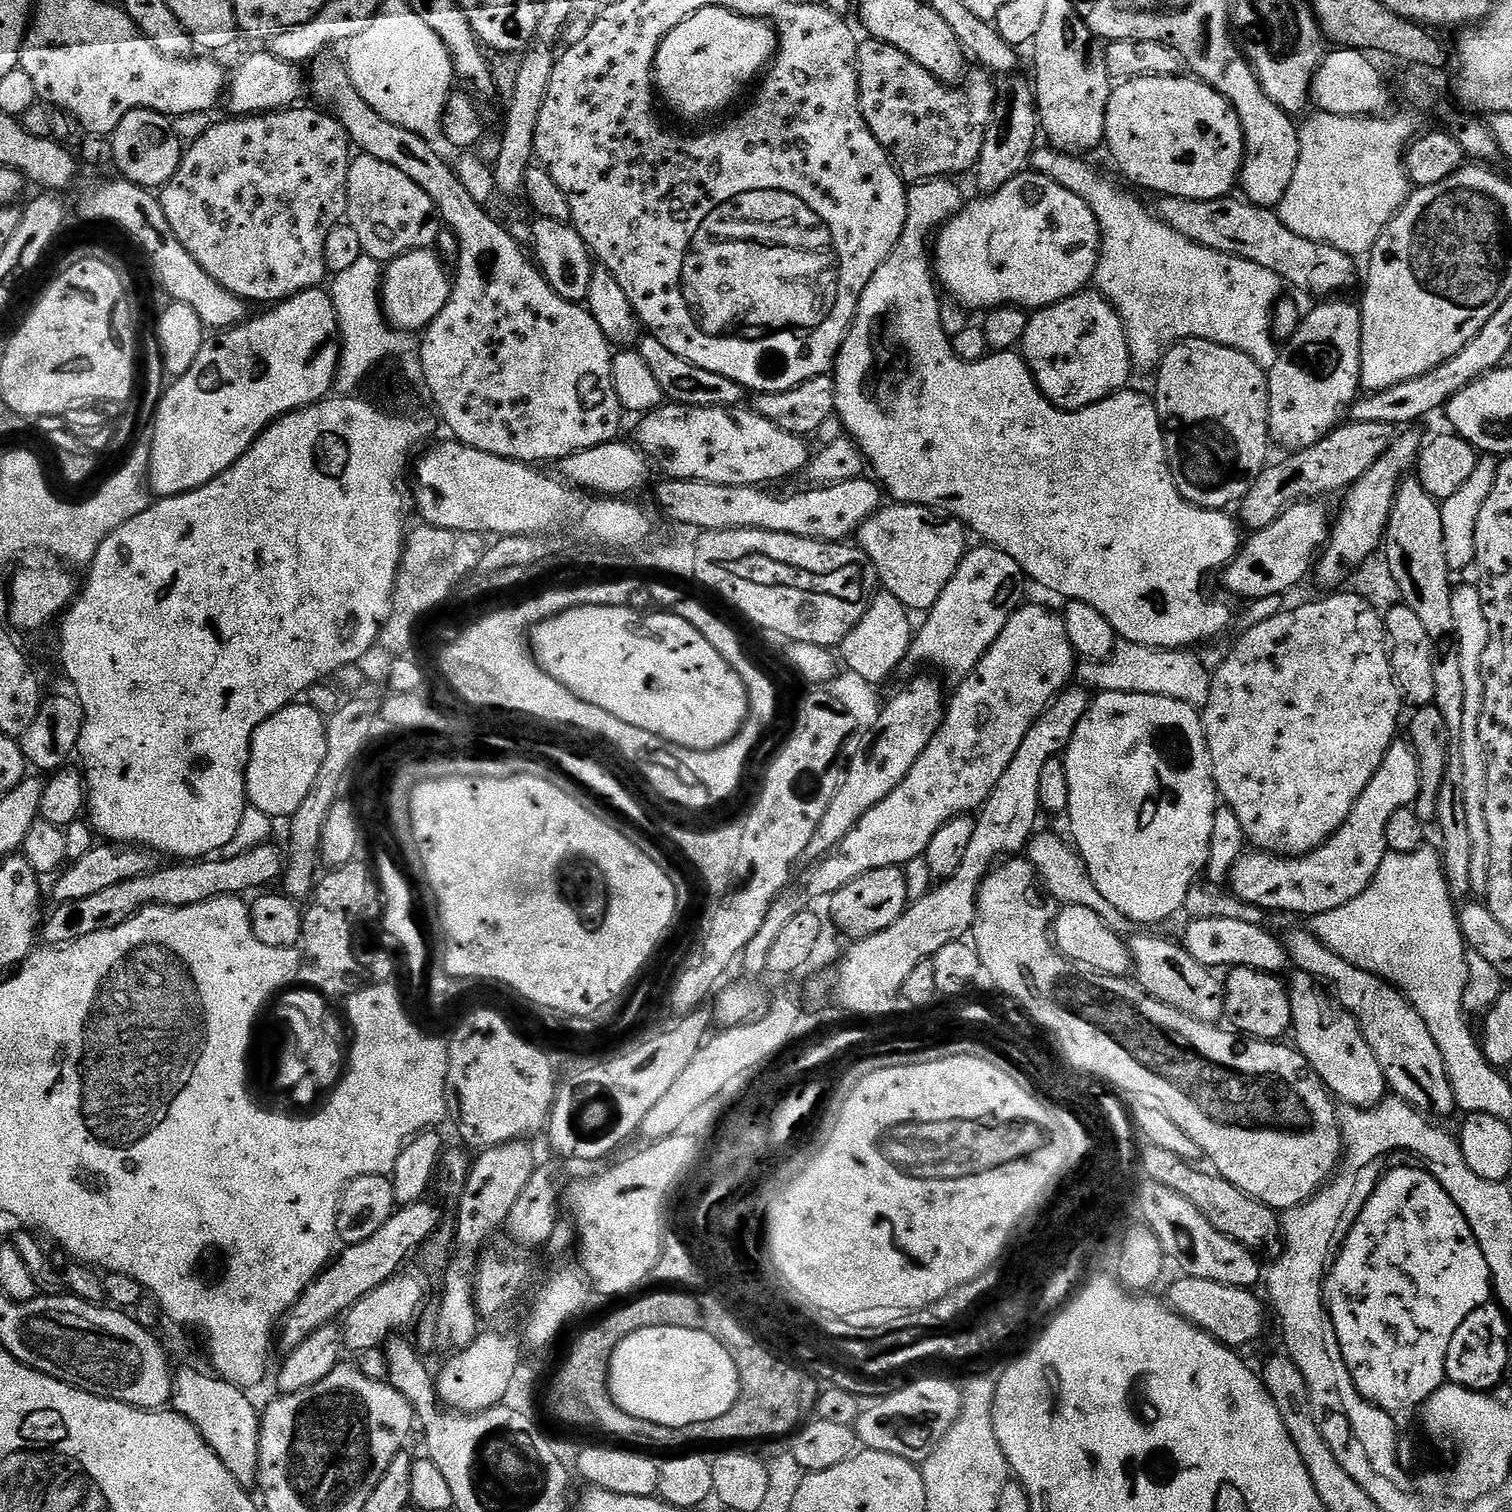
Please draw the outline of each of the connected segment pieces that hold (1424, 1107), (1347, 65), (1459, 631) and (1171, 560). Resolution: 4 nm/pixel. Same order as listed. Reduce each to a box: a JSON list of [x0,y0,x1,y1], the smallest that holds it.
[[1282,930,1457,1118],[1312,46,1388,116],[1450,584,1490,895],[834,178,1242,649]]

